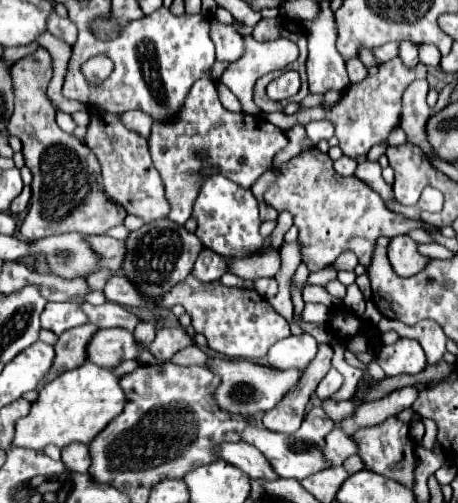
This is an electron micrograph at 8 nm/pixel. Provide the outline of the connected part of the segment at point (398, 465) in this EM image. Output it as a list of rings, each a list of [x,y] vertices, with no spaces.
[[[391,417],[377,427],[367,427],[365,431],[357,431],[357,435],[353,435],[353,441],[357,443],[357,455],[363,459],[365,469],[385,475],[389,479],[395,479],[397,483],[401,483],[405,487],[415,485],[417,457],[415,457],[415,449],[413,449],[415,443],[409,437],[409,425]]]

